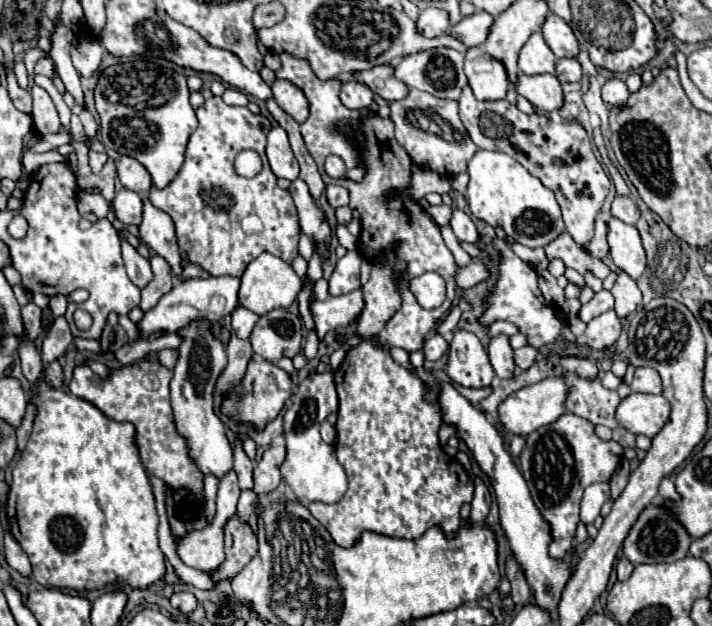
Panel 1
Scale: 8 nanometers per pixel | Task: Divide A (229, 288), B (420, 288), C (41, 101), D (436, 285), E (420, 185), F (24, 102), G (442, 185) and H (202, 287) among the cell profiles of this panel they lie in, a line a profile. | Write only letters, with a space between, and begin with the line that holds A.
A H
B D
C
E G
F

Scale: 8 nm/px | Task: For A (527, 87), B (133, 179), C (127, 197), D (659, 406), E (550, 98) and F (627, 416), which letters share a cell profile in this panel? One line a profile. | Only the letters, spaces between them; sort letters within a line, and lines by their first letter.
A E
B
C
D F

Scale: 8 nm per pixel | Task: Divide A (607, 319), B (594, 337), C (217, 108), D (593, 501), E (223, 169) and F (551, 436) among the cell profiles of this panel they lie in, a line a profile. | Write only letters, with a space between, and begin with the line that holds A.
A B
C E
D
F

